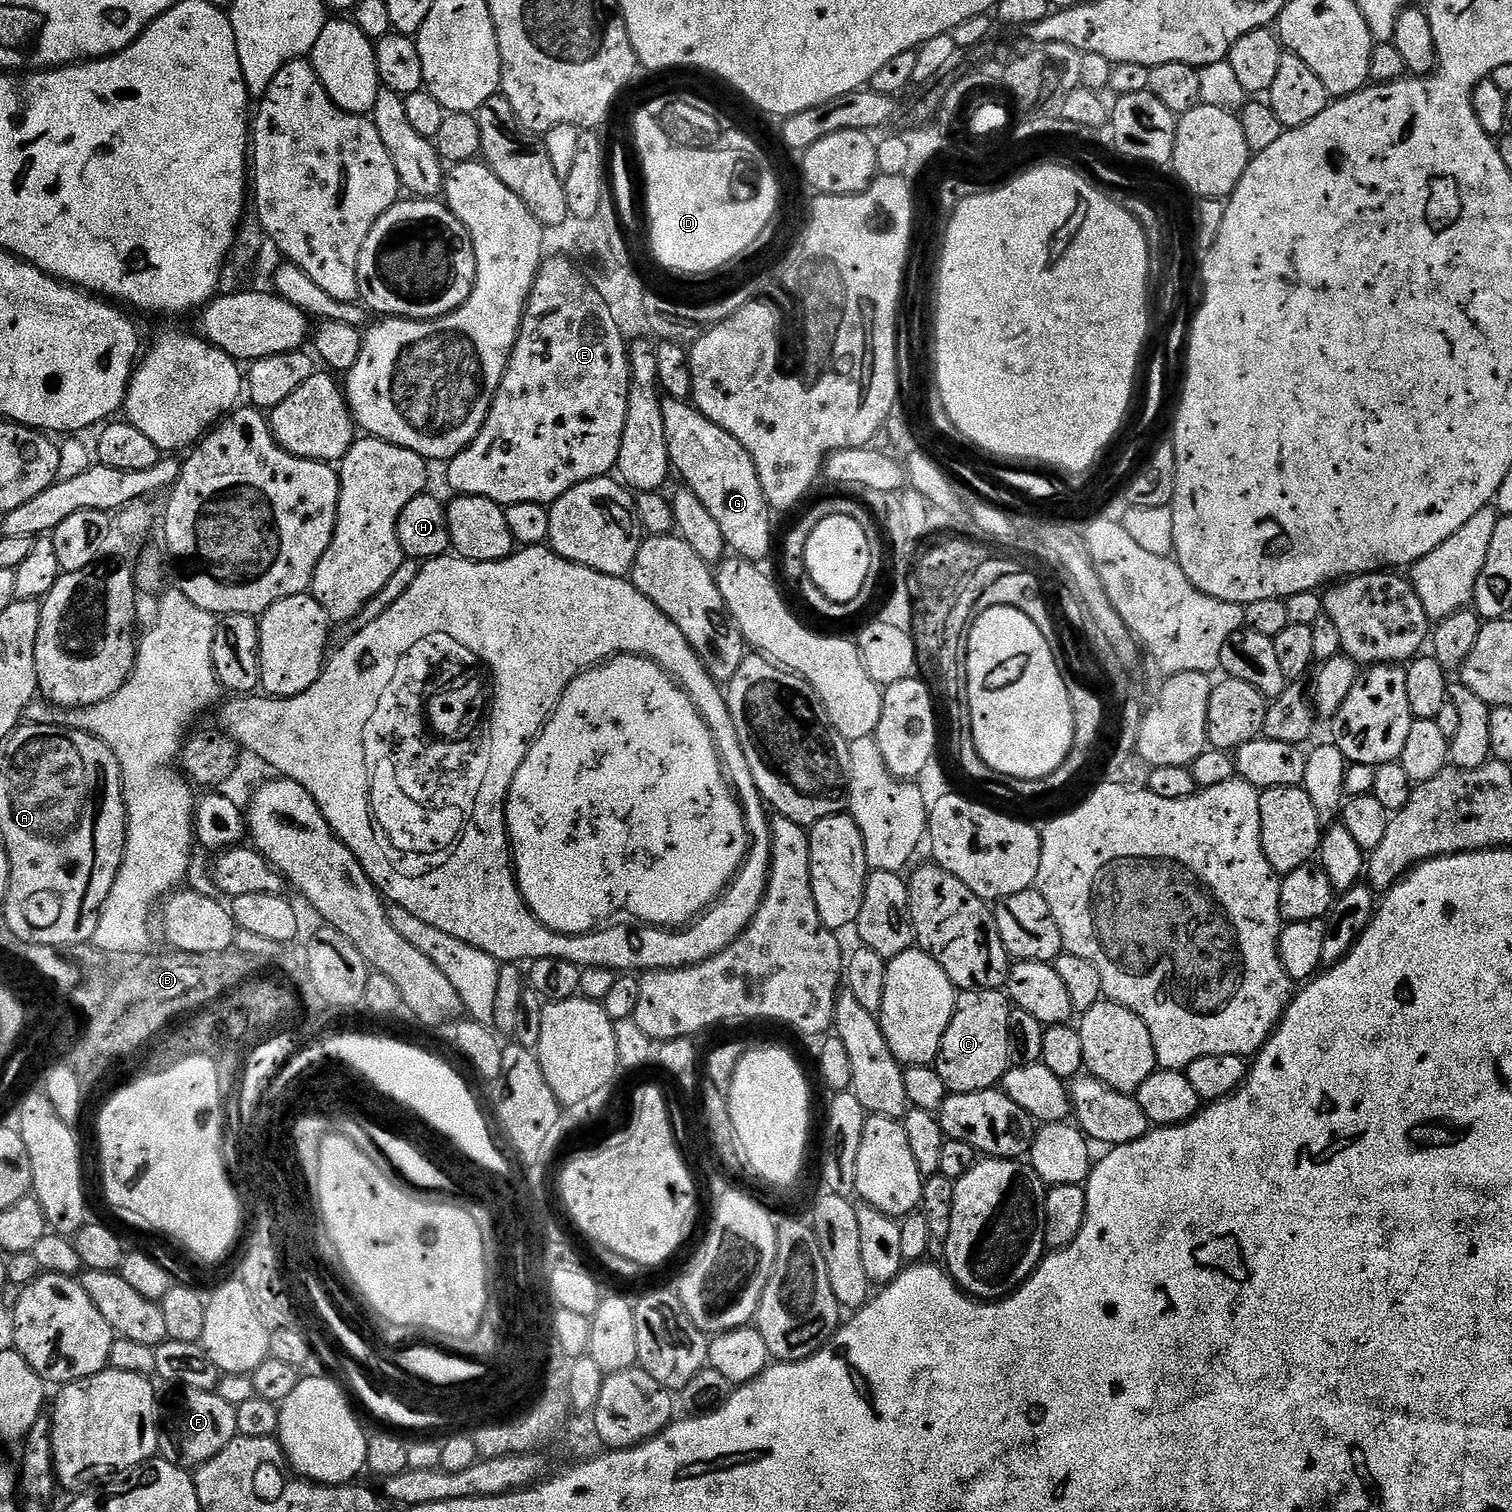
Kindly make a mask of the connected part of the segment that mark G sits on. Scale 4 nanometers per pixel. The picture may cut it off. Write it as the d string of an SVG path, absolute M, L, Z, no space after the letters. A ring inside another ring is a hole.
M662 399L662 422L666 425L671 467L680 471L684 479L681 481L710 510L729 549L745 560L764 562L772 552L774 512L764 497L764 481L758 478L758 470L742 442L726 434L722 426L710 422L688 400Z

